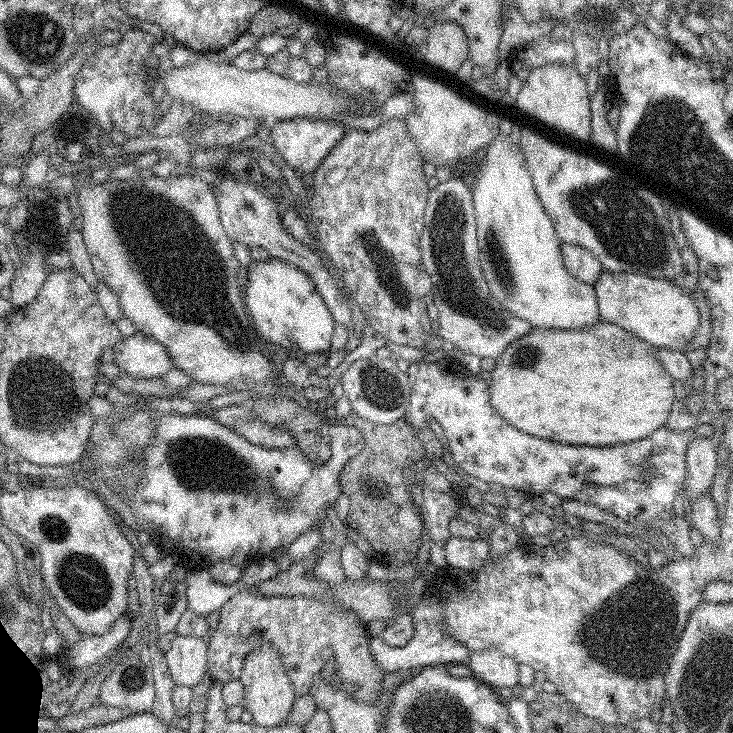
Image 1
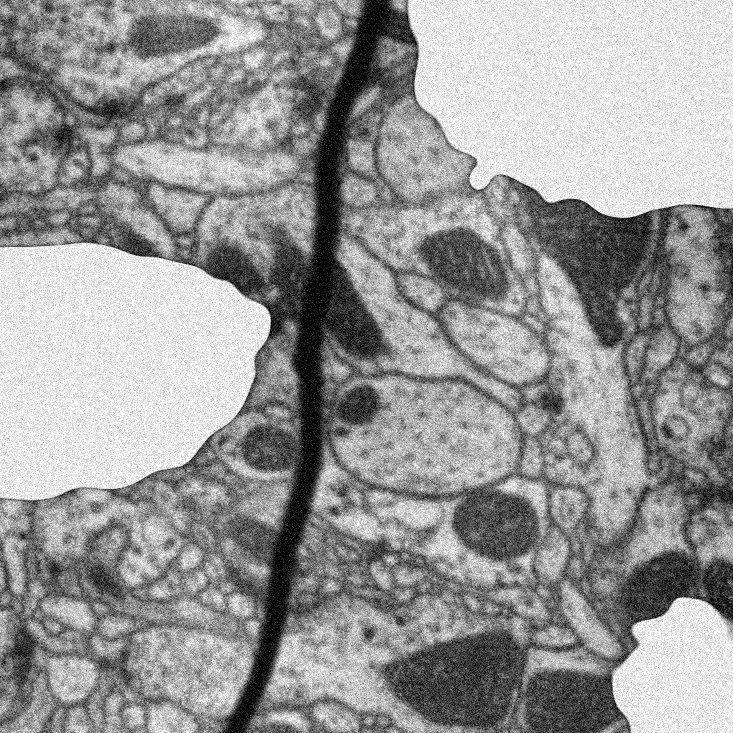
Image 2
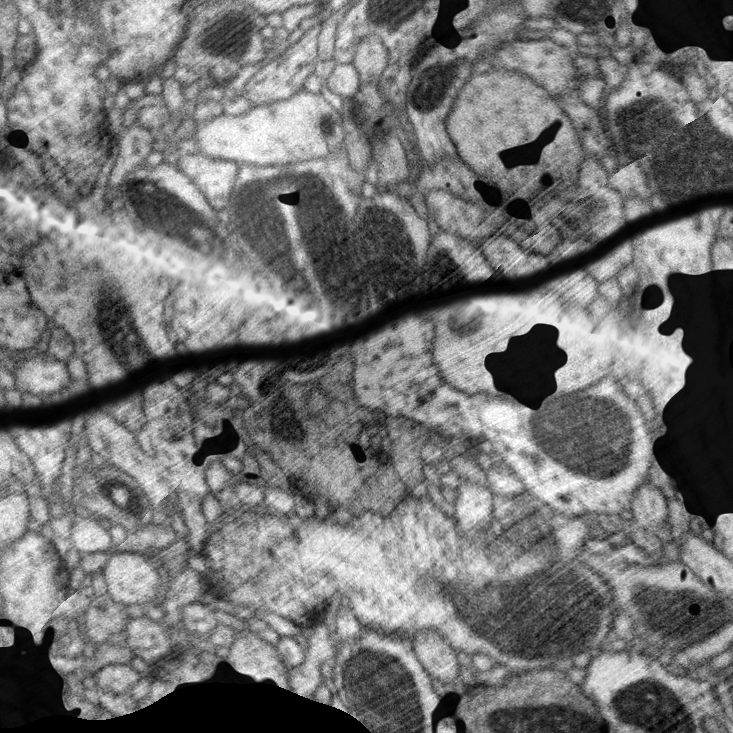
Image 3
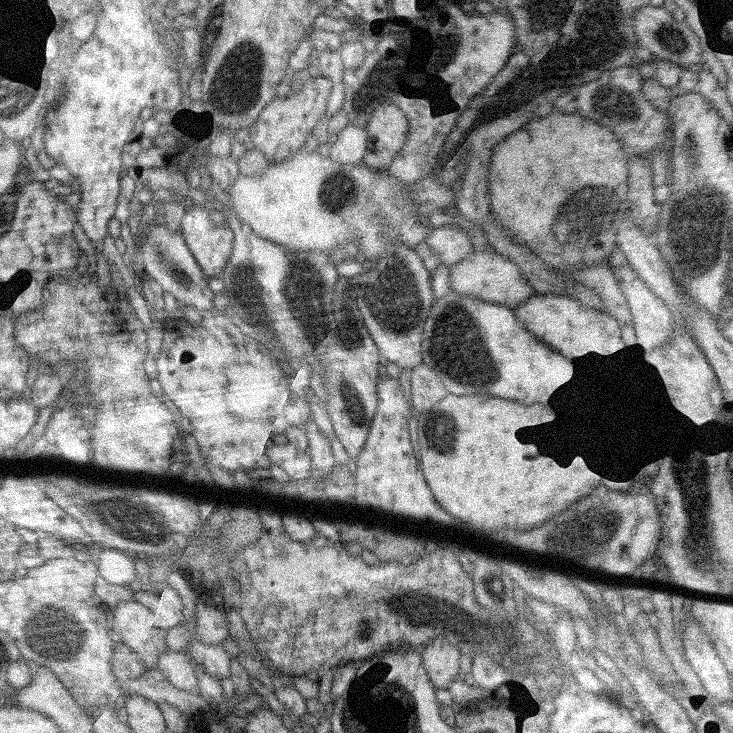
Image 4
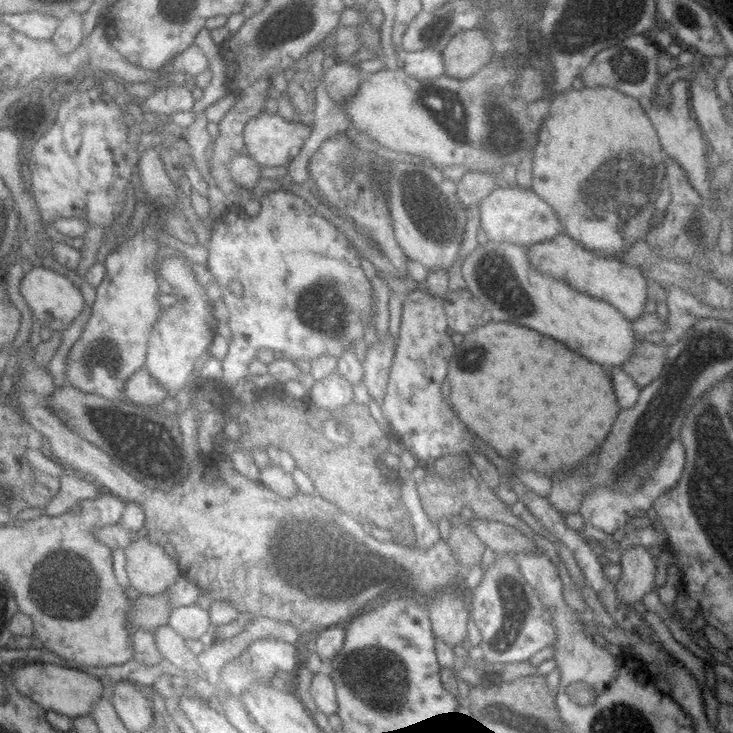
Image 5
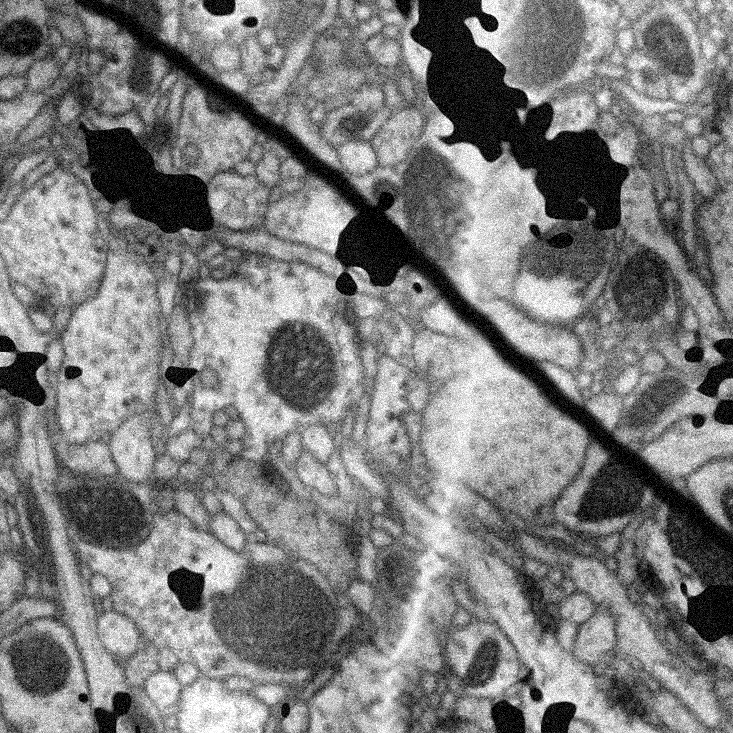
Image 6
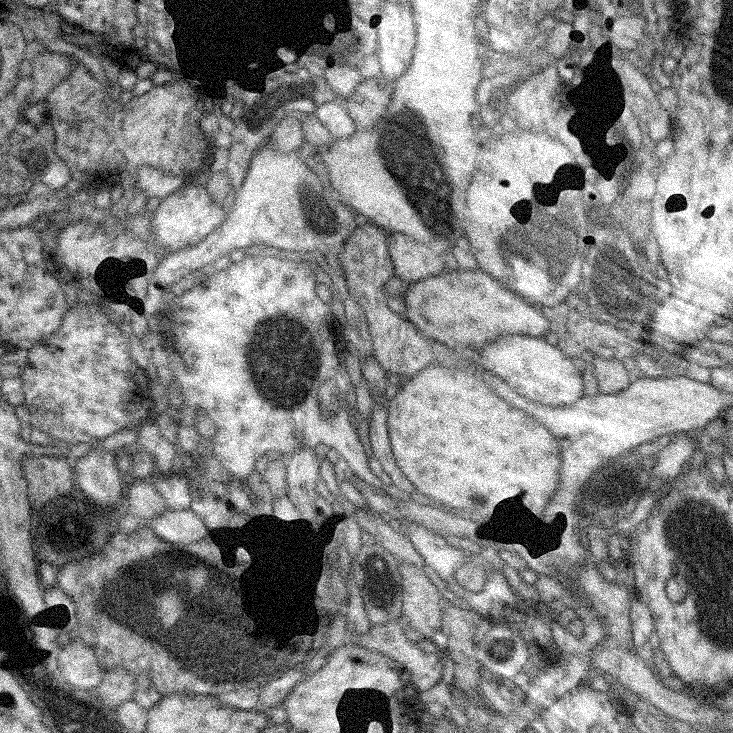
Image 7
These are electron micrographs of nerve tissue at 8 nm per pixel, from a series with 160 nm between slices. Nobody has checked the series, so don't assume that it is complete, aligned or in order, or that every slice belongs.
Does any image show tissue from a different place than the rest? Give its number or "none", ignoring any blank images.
none

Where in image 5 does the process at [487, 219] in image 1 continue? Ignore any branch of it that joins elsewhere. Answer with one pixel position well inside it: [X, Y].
[497, 274]

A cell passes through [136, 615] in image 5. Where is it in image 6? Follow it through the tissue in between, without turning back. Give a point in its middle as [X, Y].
[143, 661]

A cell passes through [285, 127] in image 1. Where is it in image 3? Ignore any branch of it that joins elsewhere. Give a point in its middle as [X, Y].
[216, 178]

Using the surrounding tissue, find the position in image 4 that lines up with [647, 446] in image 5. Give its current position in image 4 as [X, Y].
[626, 509]

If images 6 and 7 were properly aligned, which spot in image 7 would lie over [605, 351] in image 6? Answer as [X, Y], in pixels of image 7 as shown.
[590, 327]

